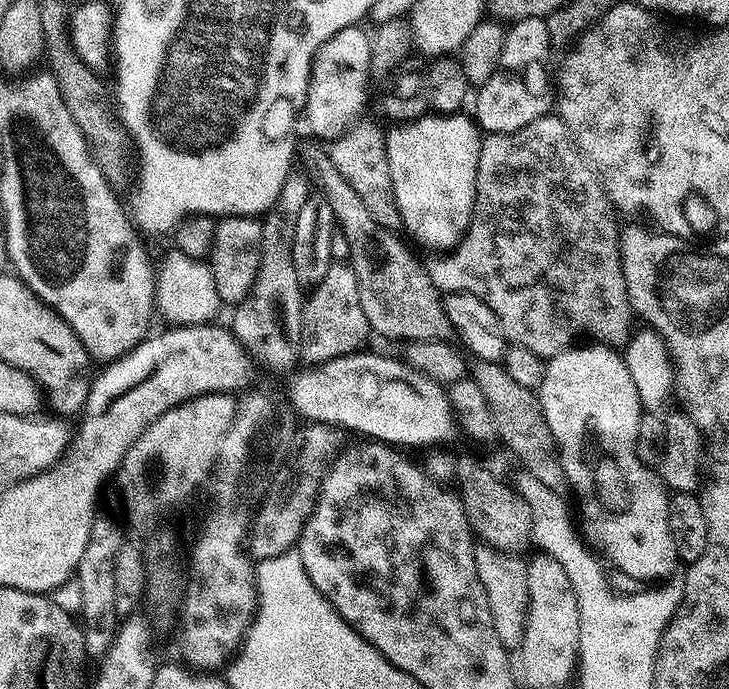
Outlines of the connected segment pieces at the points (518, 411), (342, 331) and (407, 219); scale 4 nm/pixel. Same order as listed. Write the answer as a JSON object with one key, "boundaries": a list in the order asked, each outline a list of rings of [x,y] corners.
{"boundaries":[[[[477,361],[472,368],[472,378],[478,382],[485,395],[491,416],[494,418],[495,435],[518,458],[525,475],[544,483],[559,496],[567,495],[570,490],[566,472],[562,468],[560,452],[554,442],[554,434],[546,424],[539,395],[530,388],[519,386],[506,374],[503,365],[497,361]]],[[[333,261],[325,277],[313,285],[311,292],[312,294],[309,297],[307,295],[304,300],[303,326],[300,328],[298,346],[299,359],[311,366],[361,349],[370,329],[360,304],[358,280],[349,263]]],[[[425,114],[416,117],[415,120],[397,123],[392,129],[387,129],[384,145],[388,151],[388,161],[390,162],[390,178],[392,179],[392,193],[400,207],[400,219],[403,231],[408,231],[414,239],[426,247],[428,250],[451,250],[459,244],[464,236],[468,223],[472,221],[472,203],[476,197],[476,175],[478,174],[478,154],[480,153],[480,142],[482,139],[481,129],[471,115],[465,114]]]]}

